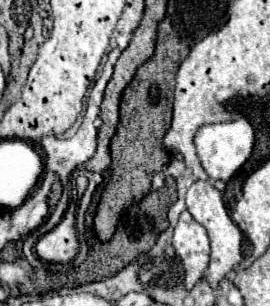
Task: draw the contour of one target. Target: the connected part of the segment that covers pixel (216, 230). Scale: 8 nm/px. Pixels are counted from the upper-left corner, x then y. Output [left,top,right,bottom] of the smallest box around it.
[186,180,244,286]

